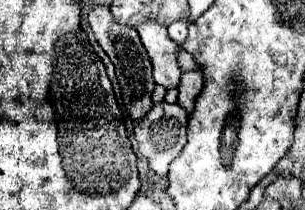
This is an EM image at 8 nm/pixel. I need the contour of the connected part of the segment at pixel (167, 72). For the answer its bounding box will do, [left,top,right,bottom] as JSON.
[140,21,182,89]

